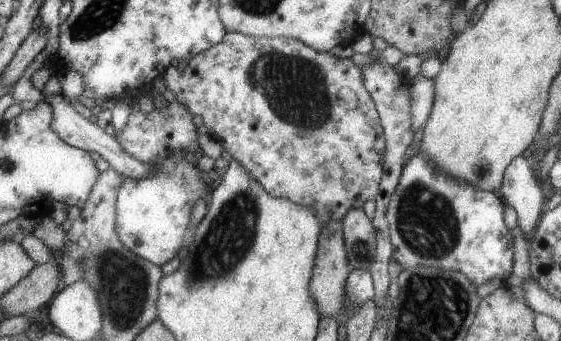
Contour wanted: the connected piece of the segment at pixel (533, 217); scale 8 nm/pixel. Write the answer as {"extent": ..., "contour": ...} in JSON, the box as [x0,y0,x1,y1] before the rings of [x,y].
{"extent":[498,155,543,245],"contour":[[[522,155],[516,156],[508,164],[498,192],[504,196],[505,206],[511,206],[515,210],[516,224],[528,245],[531,242],[529,233],[535,228],[535,222],[539,218],[543,197],[539,182]]]}

